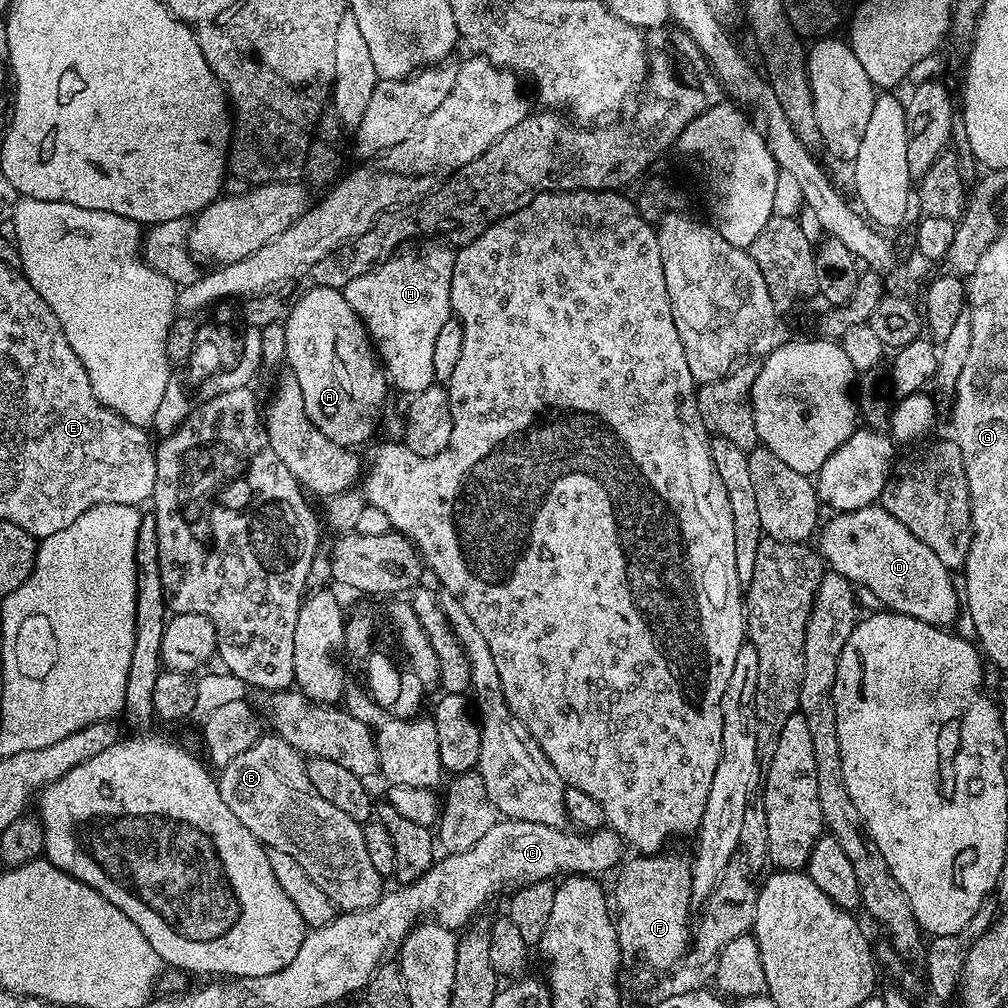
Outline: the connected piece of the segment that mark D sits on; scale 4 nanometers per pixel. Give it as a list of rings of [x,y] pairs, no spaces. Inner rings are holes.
[[[874,503],[862,506],[862,510],[835,513],[831,518],[833,520],[823,521],[818,532],[818,551],[831,571],[842,574],[857,589],[865,588],[874,599],[884,603],[881,605],[885,609],[913,616],[927,624],[955,625],[956,617],[962,611],[962,596],[959,591],[956,593],[953,573],[939,560],[938,554],[934,554],[926,542],[914,538],[914,534],[910,534],[910,530],[906,530],[906,526],[902,526],[894,514],[881,508],[879,503]]]

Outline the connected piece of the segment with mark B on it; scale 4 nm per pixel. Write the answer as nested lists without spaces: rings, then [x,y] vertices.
[[[275,734],[261,735],[260,740],[250,746],[250,750],[242,750],[238,758],[219,769],[218,783],[222,802],[230,806],[238,822],[242,822],[242,826],[246,826],[246,830],[250,830],[250,834],[257,836],[261,844],[269,849],[298,858],[298,866],[302,866],[302,870],[306,870],[306,874],[318,882],[318,887],[340,912],[359,912],[380,900],[382,877],[378,870],[374,870],[366,854],[362,824],[322,798],[308,777],[305,757],[292,749],[283,738]]]

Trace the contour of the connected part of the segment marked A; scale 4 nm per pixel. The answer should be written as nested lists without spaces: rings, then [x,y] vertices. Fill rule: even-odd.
[[[309,287],[310,290],[301,298],[300,301],[291,305],[290,311],[286,317],[286,364],[290,371],[294,374],[294,378],[298,378],[298,386],[302,386],[302,402],[306,406],[308,417],[314,426],[318,426],[318,430],[322,430],[322,434],[326,434],[326,438],[330,438],[334,442],[345,446],[357,446],[356,444],[364,444],[376,432],[376,423],[380,420],[380,411],[384,408],[384,403],[388,400],[388,392],[390,393],[390,381],[378,359],[377,353],[374,351],[374,345],[368,338],[368,331],[364,328],[364,323],[358,318],[358,314],[354,314],[354,310],[350,306],[350,302],[346,302],[343,291],[338,288],[318,288]]]

